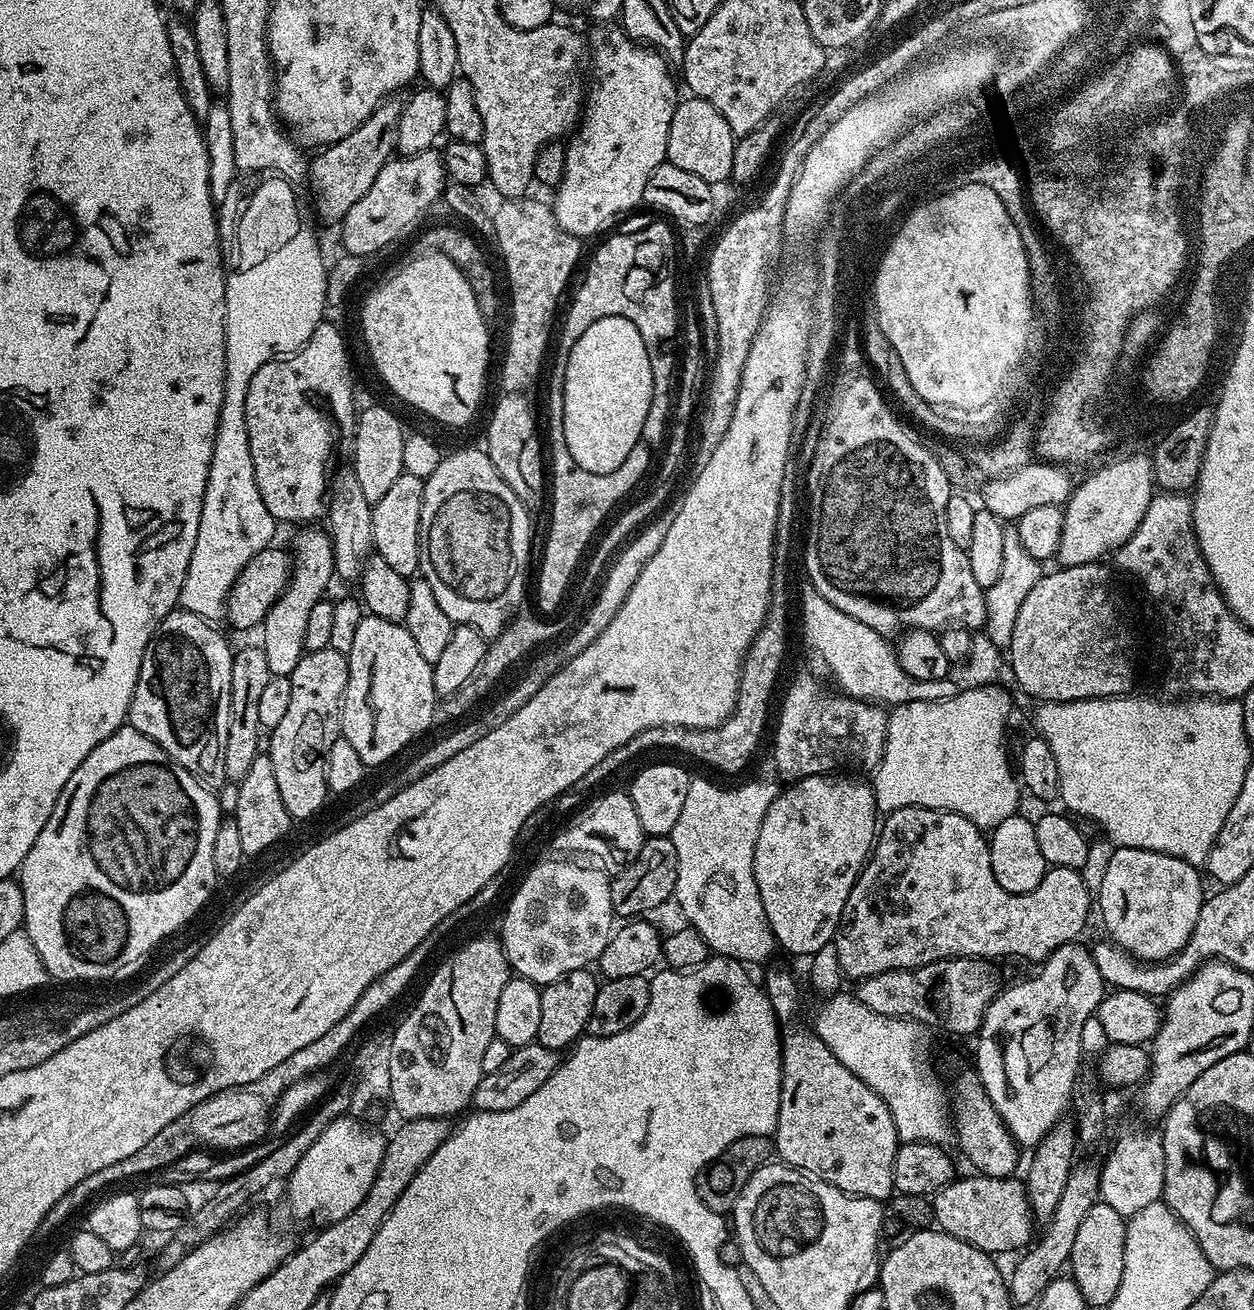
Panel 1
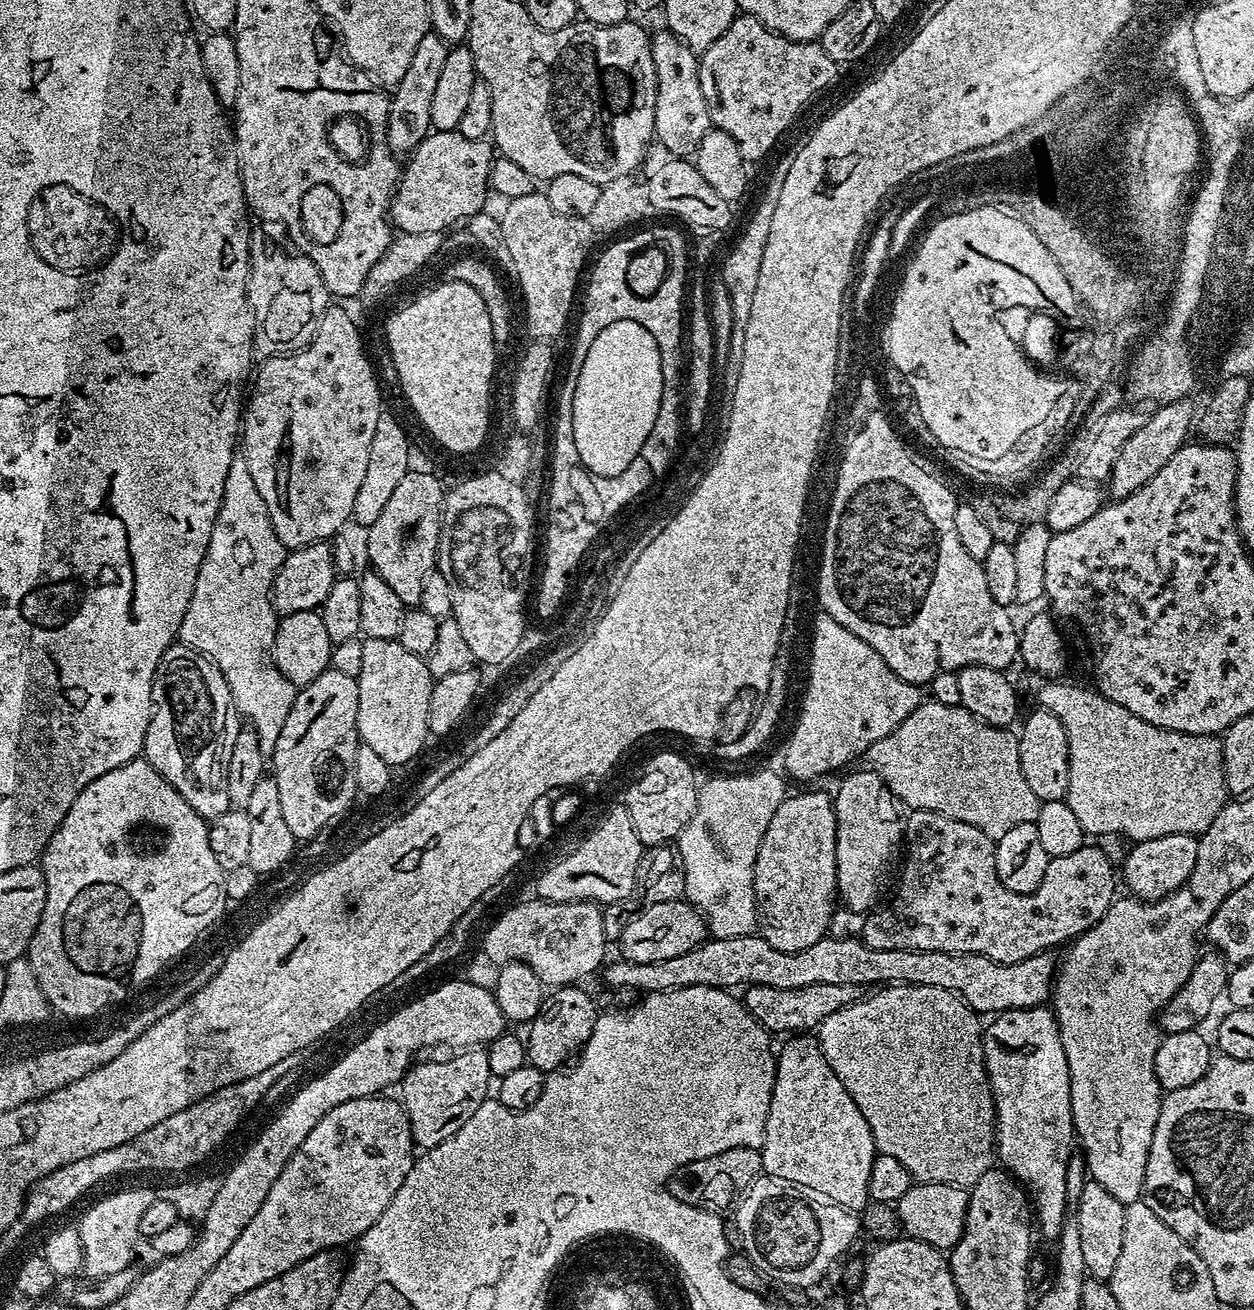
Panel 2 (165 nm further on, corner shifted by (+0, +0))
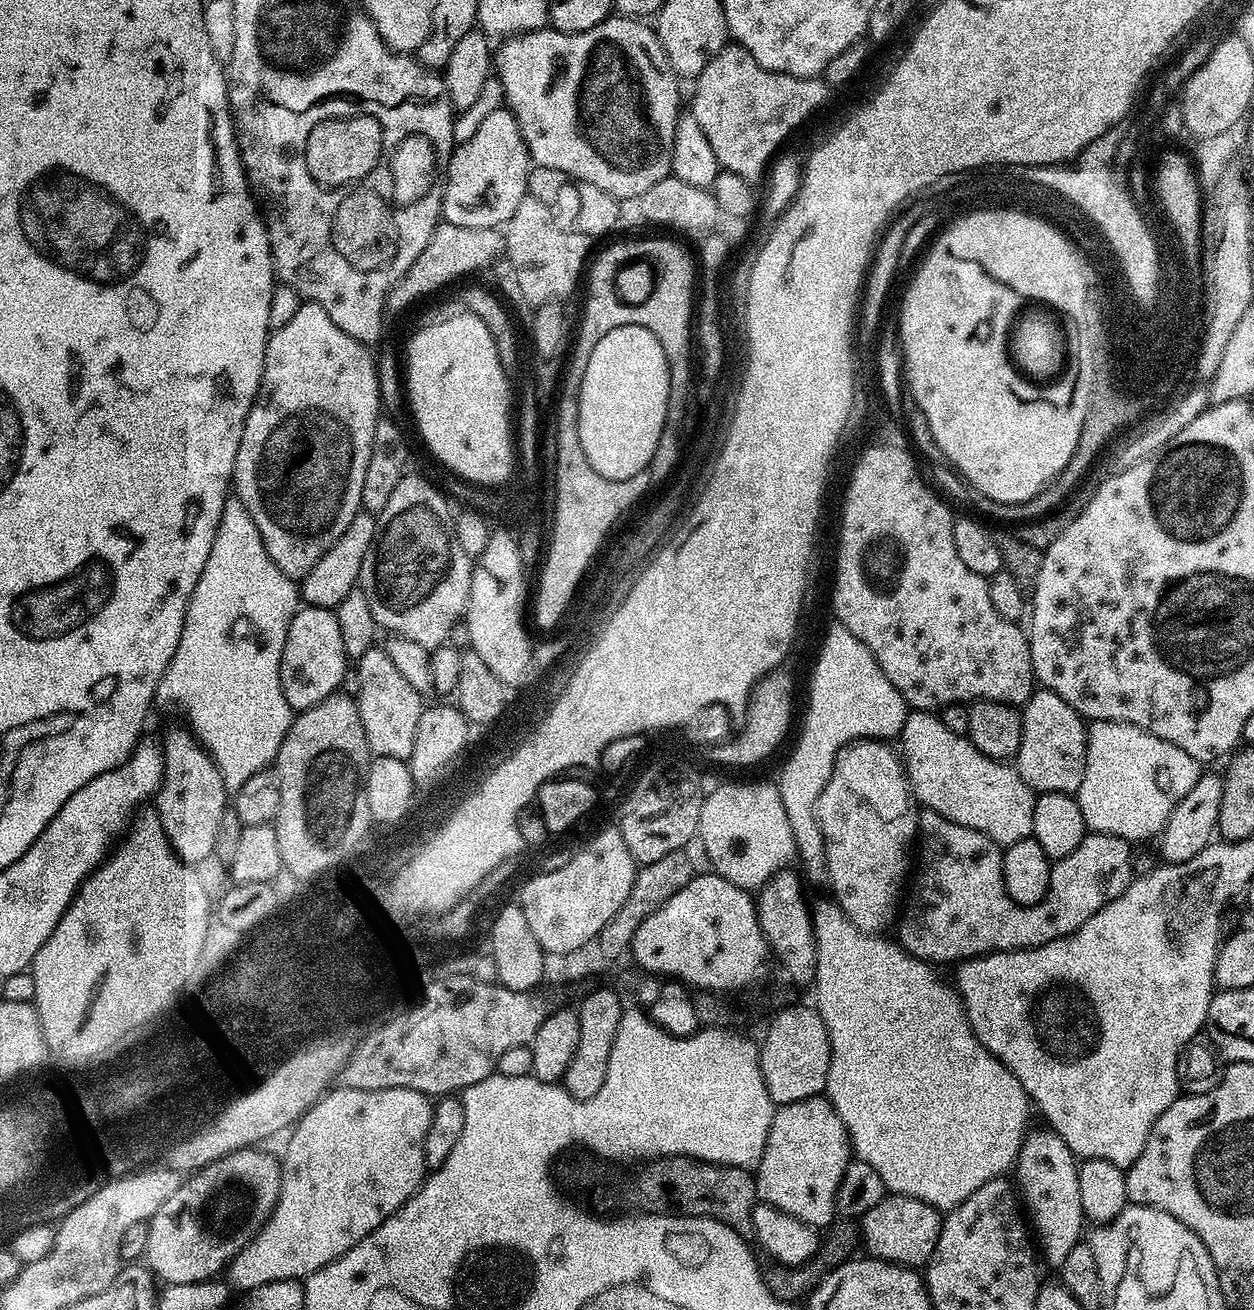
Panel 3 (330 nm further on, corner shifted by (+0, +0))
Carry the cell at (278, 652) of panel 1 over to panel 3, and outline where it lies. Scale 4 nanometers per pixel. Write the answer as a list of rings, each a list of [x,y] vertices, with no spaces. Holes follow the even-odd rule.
[[[301,607],[288,627],[280,663],[282,694],[286,694],[286,702],[293,713],[302,713],[326,697],[337,695],[349,668],[350,661],[342,646],[342,633],[335,611],[331,608]]]

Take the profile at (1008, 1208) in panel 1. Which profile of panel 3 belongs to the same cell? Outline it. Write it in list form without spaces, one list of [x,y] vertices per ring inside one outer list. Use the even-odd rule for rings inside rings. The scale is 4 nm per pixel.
[[[888,1194],[882,1202],[878,1202],[878,1206],[874,1206],[874,1210],[866,1210],[866,1214],[859,1217],[858,1223],[862,1248],[863,1251],[868,1251],[865,1253],[869,1257],[885,1260],[888,1264],[903,1264],[905,1268],[919,1269],[927,1265],[928,1260],[934,1254],[934,1246],[938,1242],[942,1223],[942,1212],[941,1209],[930,1206],[918,1198]]]

